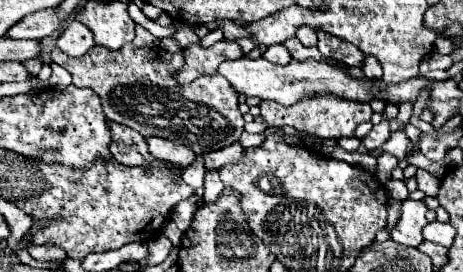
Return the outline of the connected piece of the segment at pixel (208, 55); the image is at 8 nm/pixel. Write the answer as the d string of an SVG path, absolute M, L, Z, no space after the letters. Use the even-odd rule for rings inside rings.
M219 41L211 47L201 47L199 43L193 43L185 49L183 57L183 77L185 81L193 81L199 75L215 75L219 63L227 59L239 59L243 57L243 51L235 41Z

